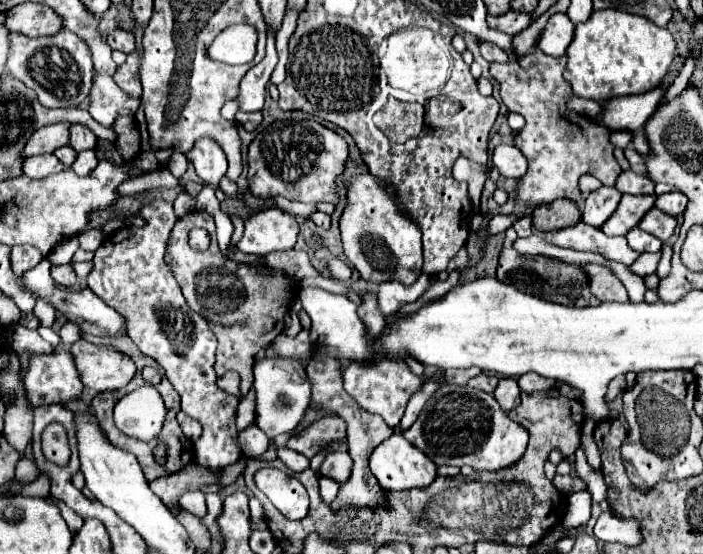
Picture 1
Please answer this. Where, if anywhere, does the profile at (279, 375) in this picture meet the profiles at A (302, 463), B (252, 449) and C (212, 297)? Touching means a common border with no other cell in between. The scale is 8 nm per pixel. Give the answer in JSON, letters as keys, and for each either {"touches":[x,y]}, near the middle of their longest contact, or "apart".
{"A":{"touches":[282,432]},"B":{"touches":[261,429]},"C":{"touches":[252,373]}}

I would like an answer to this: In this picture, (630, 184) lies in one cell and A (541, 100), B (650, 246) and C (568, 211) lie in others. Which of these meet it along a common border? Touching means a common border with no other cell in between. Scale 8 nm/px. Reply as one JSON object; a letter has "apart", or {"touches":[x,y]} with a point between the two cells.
{"A":{"touches":[617,177]},"B":"apart","C":"apart"}

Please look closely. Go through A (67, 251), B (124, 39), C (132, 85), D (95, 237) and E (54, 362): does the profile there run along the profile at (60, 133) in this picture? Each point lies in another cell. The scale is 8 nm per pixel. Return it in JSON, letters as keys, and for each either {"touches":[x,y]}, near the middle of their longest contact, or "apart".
{"A":"apart","B":"apart","C":"apart","D":"apart","E":"apart"}

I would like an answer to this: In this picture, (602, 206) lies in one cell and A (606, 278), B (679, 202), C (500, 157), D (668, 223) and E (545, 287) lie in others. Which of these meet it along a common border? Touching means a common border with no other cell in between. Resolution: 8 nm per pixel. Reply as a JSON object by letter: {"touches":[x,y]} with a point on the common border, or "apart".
{"A":"apart","B":"apart","C":"apart","D":"apart","E":"apart"}

